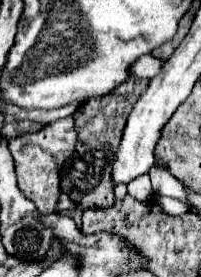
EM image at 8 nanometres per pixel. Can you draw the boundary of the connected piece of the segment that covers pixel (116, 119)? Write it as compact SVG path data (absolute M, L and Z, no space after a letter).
M129 77L123 81L111 95L103 95L103 99L89 99L81 103L81 107L73 113L75 131L77 131L77 145L75 153L67 163L63 163L61 171L61 193L67 193L77 207L87 211L89 207L111 207L115 203L113 187L111 187L111 165L115 159L115 151L119 147L119 139L123 135L123 127L127 123L127 115L139 95L147 89L149 79Z

